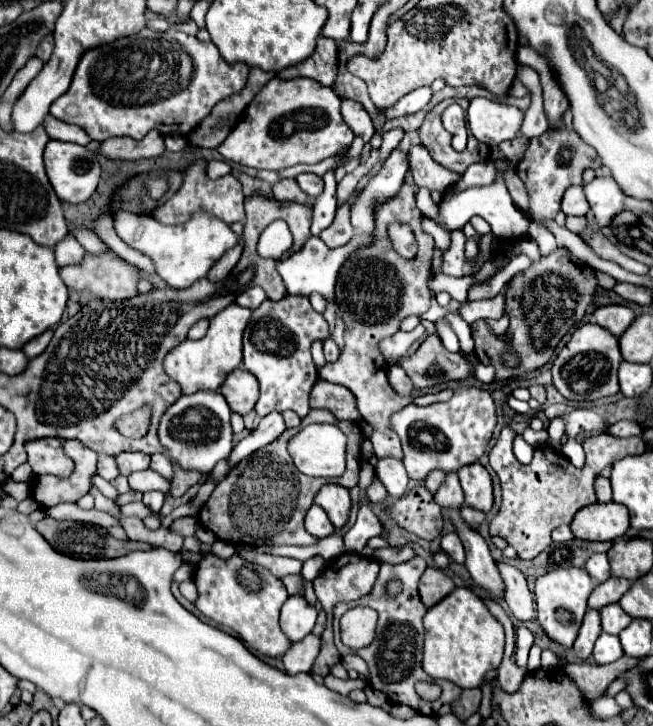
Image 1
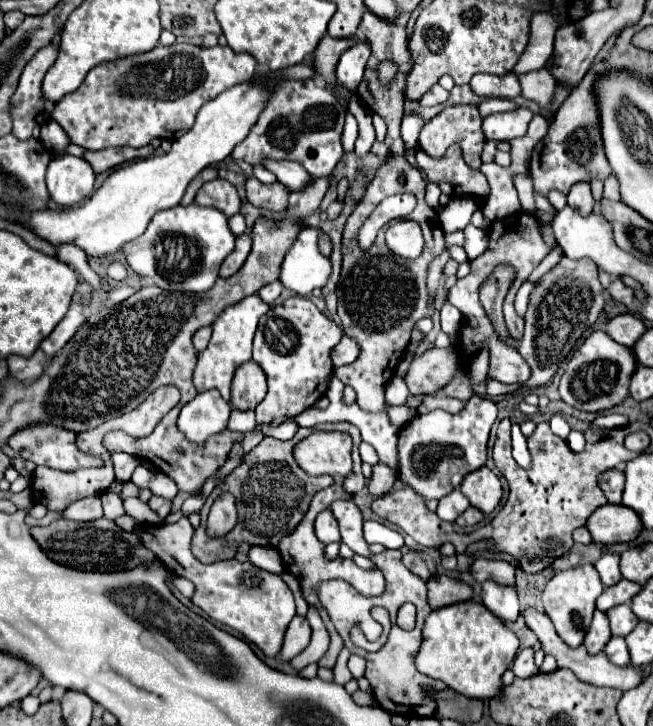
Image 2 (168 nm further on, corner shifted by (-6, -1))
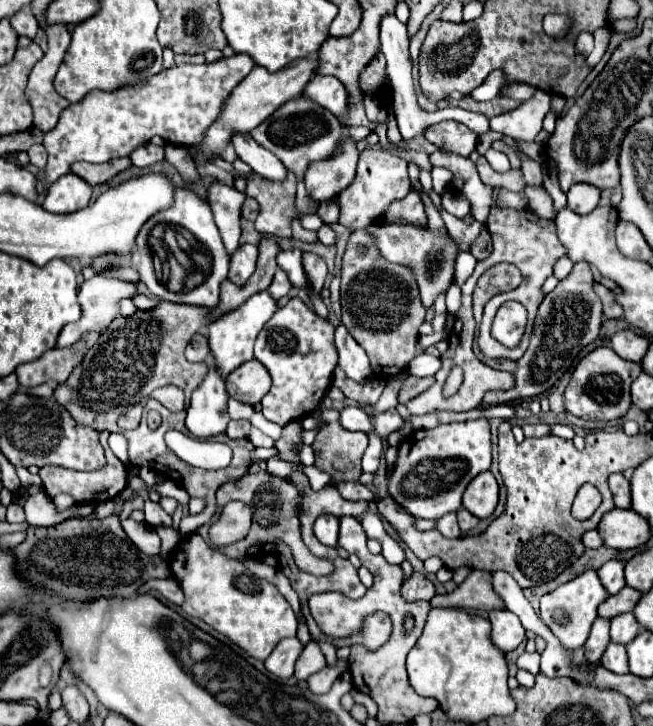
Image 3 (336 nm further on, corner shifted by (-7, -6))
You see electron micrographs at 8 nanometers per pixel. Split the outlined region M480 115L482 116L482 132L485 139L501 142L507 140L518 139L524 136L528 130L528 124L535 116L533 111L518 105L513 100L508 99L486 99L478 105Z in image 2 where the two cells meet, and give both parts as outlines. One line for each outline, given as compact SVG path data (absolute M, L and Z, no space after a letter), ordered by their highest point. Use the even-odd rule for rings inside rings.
M486 99L478 105L480 115L485 117L488 113L497 111L512 111L518 108L513 100L508 99Z
M518 107L512 111L497 111L482 117L482 132L485 139L501 142L518 139L528 130L528 124L535 115L533 111Z

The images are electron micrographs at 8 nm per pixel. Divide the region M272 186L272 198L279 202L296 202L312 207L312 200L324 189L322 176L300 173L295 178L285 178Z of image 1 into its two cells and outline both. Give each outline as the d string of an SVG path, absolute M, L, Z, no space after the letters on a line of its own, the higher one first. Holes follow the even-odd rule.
M300 173L295 177L298 187L303 193L311 198L316 198L324 189L324 182L322 176L317 176L311 173Z
M285 178L278 181L272 186L272 198L279 202L296 202L301 205L312 207L313 198L307 196L306 193L300 190L295 178Z

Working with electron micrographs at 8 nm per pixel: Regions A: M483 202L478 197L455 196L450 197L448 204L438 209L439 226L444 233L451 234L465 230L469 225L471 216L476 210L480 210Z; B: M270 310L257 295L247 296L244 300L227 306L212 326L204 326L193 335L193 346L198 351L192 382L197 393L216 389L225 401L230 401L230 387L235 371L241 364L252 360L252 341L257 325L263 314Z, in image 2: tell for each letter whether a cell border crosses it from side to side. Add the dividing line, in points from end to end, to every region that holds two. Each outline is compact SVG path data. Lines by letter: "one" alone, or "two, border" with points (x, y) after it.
A: one
B: two, border (212, 326), (207, 345), (198, 351)

